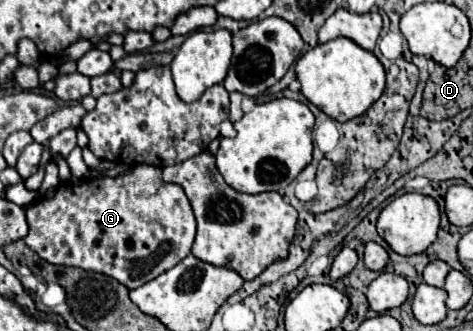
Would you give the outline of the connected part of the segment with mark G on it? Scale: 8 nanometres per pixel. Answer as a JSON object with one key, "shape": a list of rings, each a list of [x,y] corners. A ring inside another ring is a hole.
{"shape":[[[134,165],[128,173],[116,177],[98,177],[82,183],[60,185],[52,197],[40,199],[26,209],[26,219],[30,231],[24,241],[44,261],[104,273],[128,289],[136,289],[178,265],[190,253],[196,231],[196,219],[182,187],[176,183],[164,183],[162,171],[150,165]]]}

